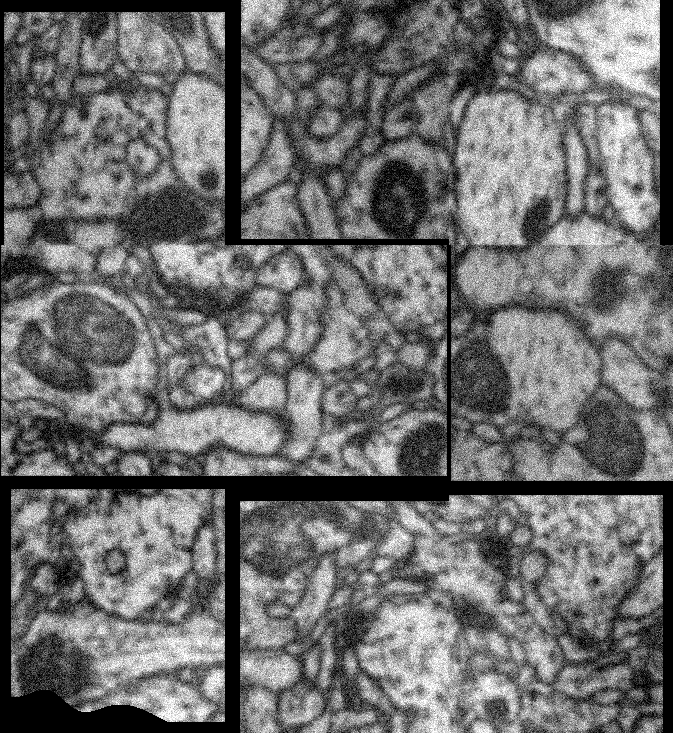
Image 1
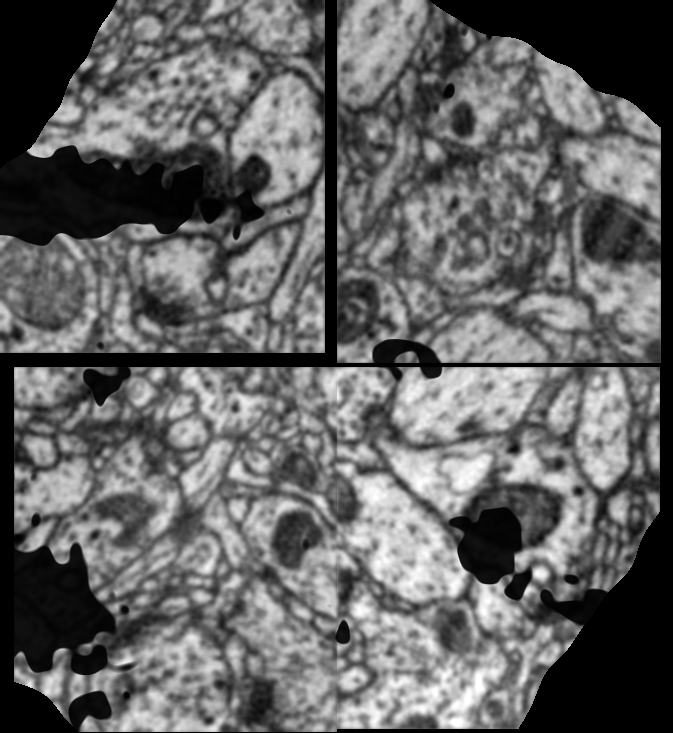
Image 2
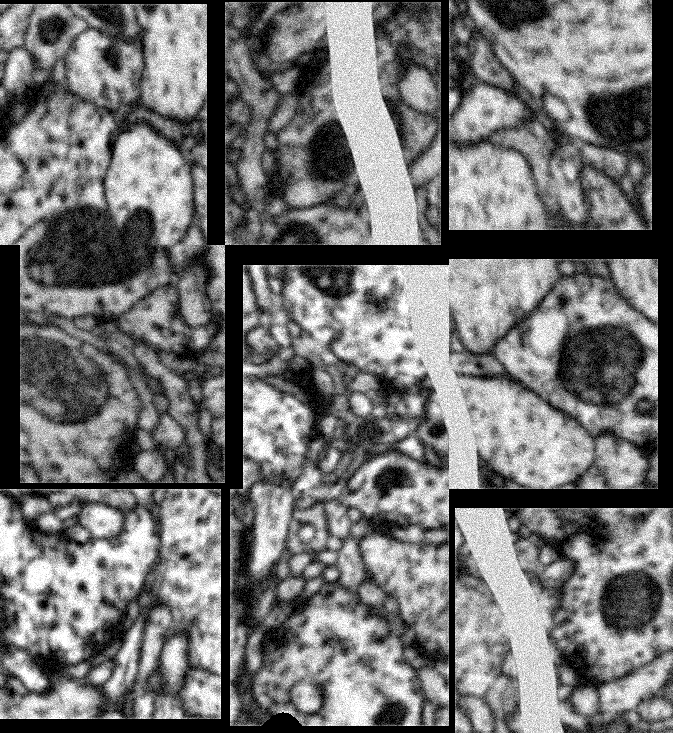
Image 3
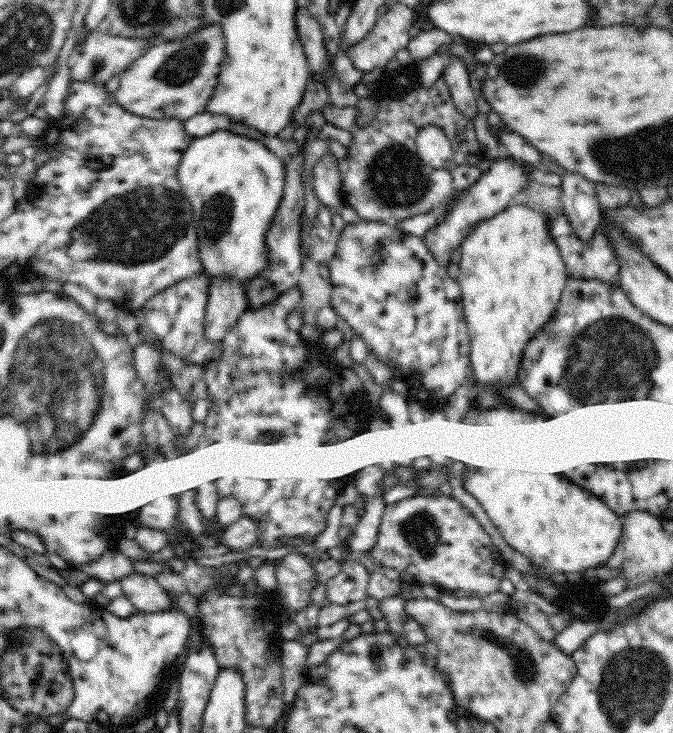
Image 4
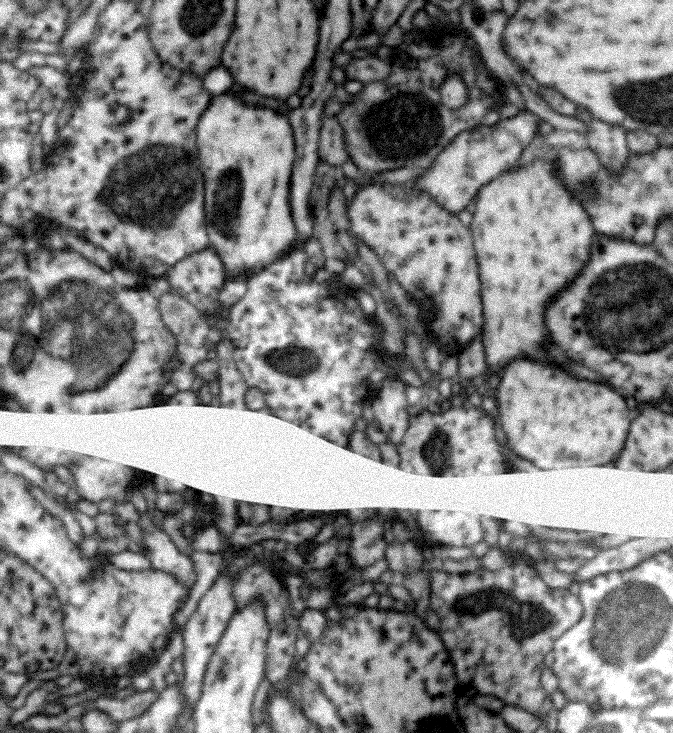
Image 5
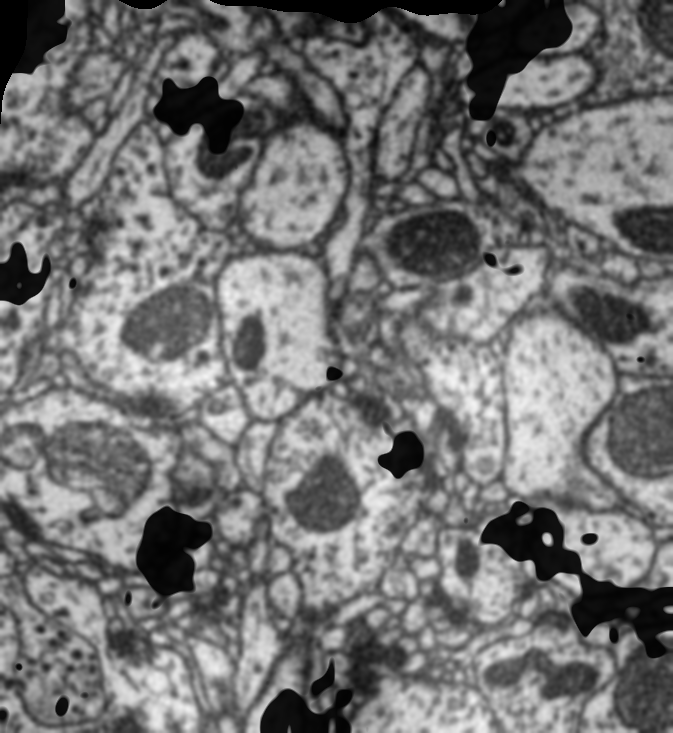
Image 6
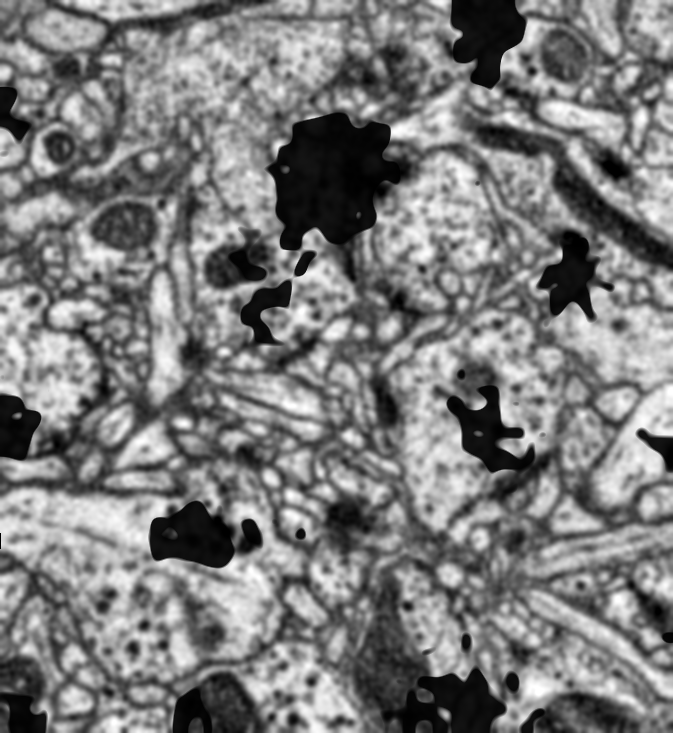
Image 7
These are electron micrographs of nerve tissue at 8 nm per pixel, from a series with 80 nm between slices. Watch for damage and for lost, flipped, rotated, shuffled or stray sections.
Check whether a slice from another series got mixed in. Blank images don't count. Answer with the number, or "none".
7

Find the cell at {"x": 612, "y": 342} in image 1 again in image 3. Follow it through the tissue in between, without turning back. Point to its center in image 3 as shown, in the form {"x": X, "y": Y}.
{"x": 619, "y": 460}

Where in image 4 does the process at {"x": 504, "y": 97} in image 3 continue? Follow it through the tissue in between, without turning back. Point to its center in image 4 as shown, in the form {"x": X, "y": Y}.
{"x": 492, "y": 193}

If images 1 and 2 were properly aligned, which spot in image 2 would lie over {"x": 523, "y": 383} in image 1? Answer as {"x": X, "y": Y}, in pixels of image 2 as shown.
{"x": 379, "y": 535}

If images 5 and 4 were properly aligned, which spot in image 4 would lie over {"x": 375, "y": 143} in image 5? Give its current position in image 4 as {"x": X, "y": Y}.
{"x": 364, "y": 193}

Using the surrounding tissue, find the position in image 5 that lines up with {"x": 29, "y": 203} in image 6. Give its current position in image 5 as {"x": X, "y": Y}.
{"x": 9, "y": 67}

